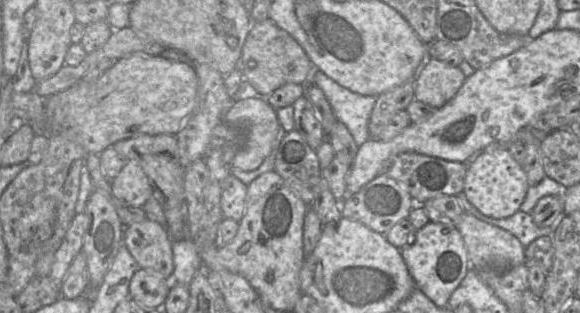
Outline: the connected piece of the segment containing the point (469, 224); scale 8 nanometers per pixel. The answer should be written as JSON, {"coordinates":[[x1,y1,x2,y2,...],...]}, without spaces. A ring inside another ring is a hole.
{"coordinates":[[464,212,456,226,469,257,470,268,506,270,525,263,525,249,510,232]]}

